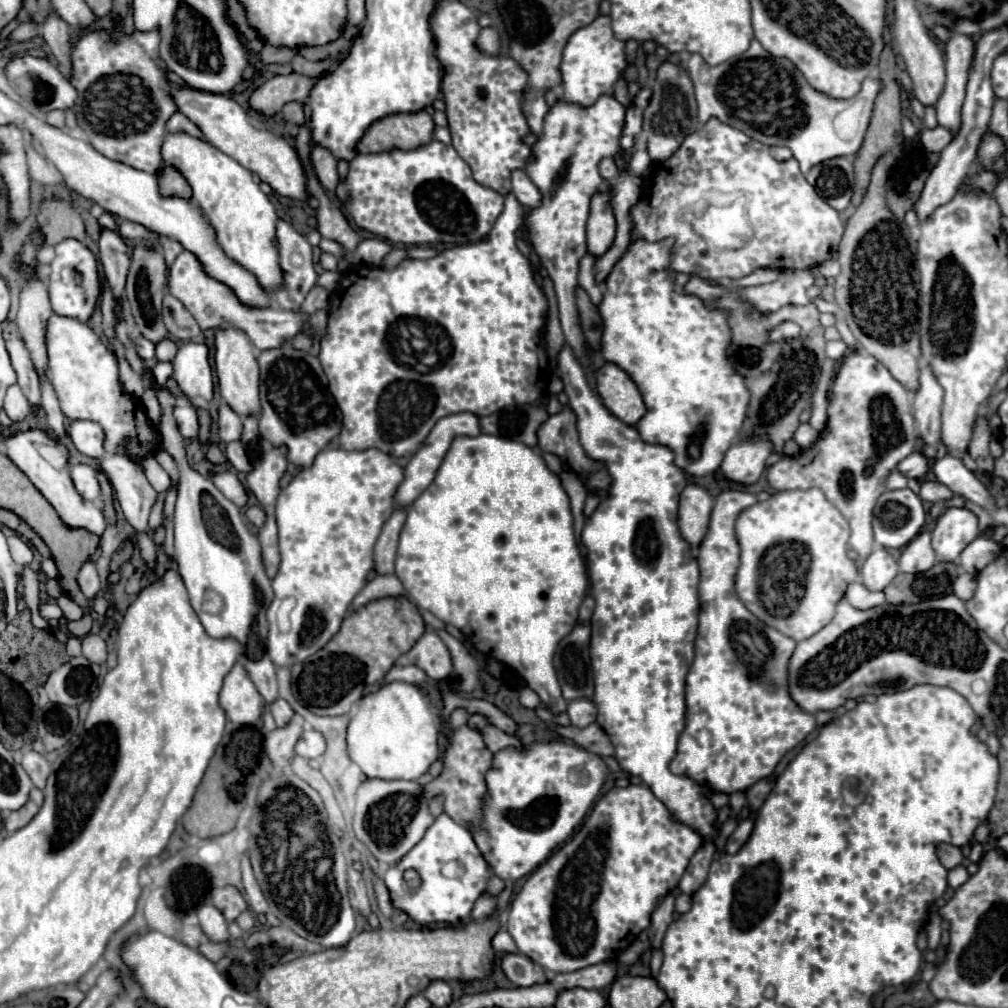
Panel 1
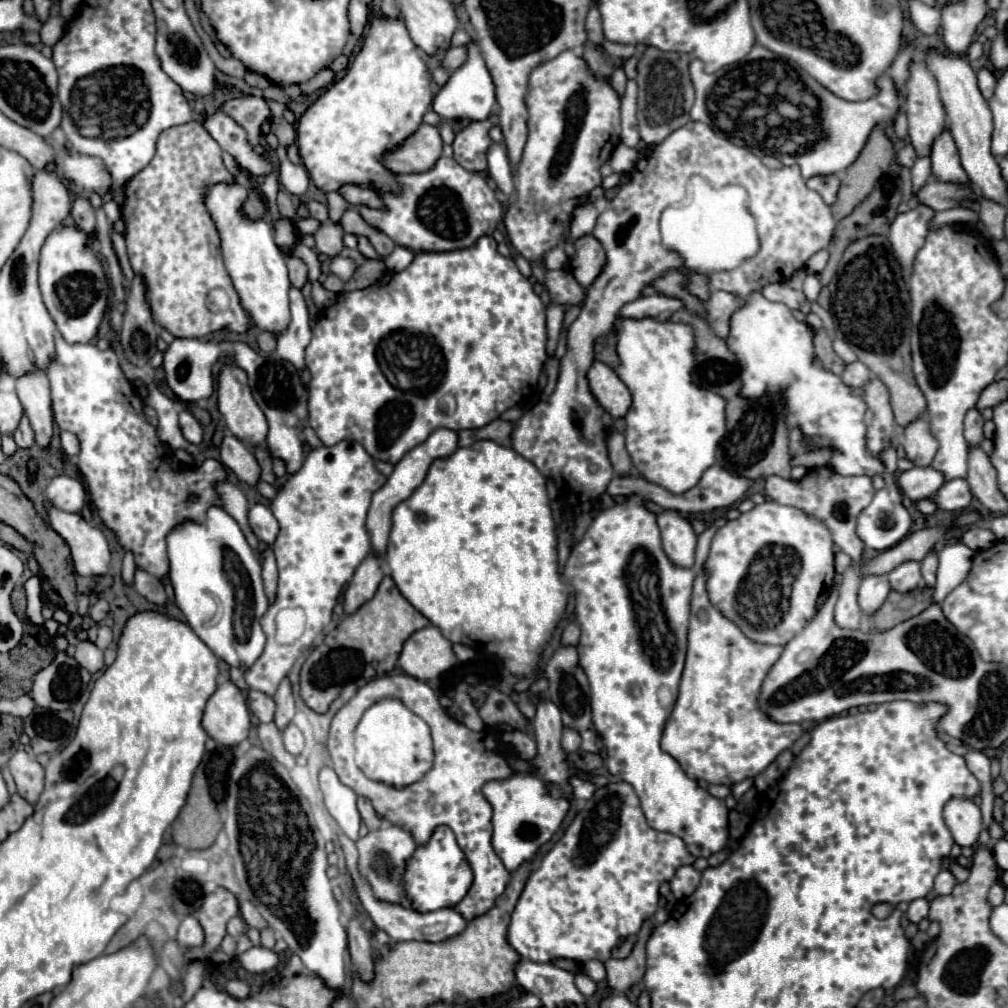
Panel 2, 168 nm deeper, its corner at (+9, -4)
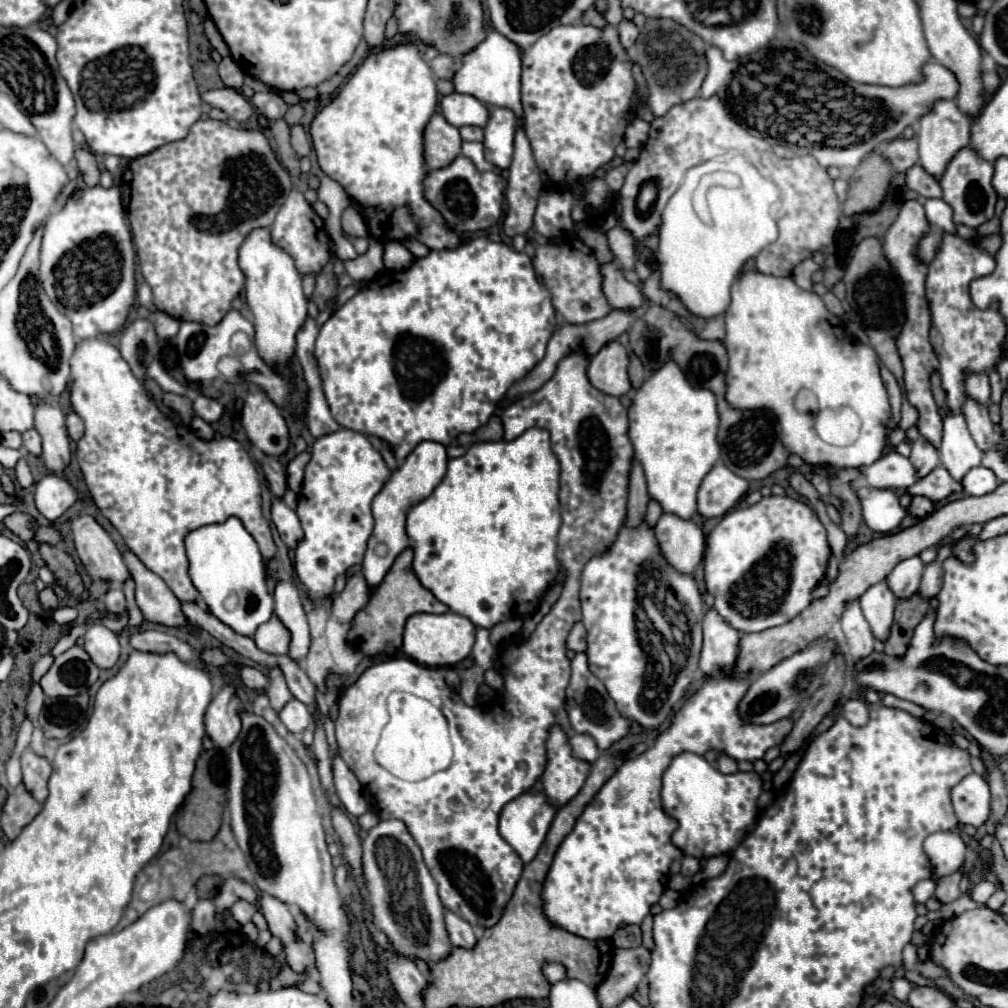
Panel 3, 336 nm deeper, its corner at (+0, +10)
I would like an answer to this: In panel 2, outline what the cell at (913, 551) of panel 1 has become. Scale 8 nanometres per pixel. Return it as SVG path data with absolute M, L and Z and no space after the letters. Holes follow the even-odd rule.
M917 561L901 563L891 573L887 573L887 581L889 581L891 589L893 591L899 591L899 593L907 593L907 591L917 589L921 585L921 569L919 569L919 563Z

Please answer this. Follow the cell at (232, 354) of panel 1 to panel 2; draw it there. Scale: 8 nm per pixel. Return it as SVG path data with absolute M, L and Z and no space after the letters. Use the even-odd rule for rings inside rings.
M223 367L219 375L219 411L237 439L251 447L265 443L265 415L249 391L247 375L239 367Z

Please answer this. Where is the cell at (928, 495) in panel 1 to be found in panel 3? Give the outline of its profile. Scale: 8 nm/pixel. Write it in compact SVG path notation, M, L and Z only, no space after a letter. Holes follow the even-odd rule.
M980 465L966 473L966 477L962 479L962 487L966 495L986 495L998 487L998 479L990 469Z

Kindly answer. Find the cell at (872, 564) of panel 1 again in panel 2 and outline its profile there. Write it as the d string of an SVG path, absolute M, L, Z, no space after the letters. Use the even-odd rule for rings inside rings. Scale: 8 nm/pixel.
M865 575L859 587L859 607L865 615L873 615L887 599L891 587L883 575Z

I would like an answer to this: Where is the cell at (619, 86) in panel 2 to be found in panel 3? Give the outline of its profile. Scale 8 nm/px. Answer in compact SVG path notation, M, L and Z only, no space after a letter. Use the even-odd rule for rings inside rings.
M622 21L618 25L618 33L620 33L620 41L624 49L630 49L638 39L638 27L632 21Z

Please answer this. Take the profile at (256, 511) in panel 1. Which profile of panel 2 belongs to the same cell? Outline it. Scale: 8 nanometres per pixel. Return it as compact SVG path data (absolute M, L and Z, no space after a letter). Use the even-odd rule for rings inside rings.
M253 505L249 511L249 525L253 529L253 533L265 543L265 545L273 545L279 533L279 523L275 519L275 515L271 513L269 507L265 505Z

